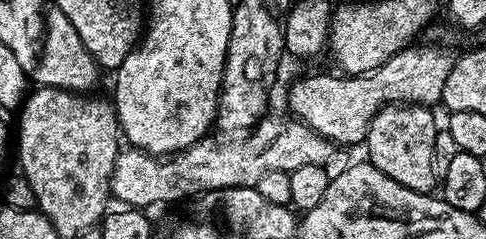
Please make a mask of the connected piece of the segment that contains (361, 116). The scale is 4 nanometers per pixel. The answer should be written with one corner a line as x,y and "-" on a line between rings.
414,47
401,48
376,70
359,76
306,76
296,81
286,96
290,103
289,115
301,120
335,146
361,145
368,134
372,118
389,104
441,105
444,82
448,82
448,74
452,74
455,53
445,52
442,48

